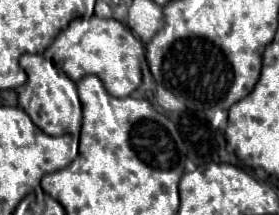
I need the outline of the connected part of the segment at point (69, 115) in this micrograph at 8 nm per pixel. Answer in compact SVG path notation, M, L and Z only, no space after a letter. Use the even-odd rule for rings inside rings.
M23 54L19 60L21 68L27 72L27 82L18 95L18 105L29 114L35 126L39 126L49 136L70 134L73 139L79 139L82 125L82 105L77 92L77 82L57 68L43 54Z

